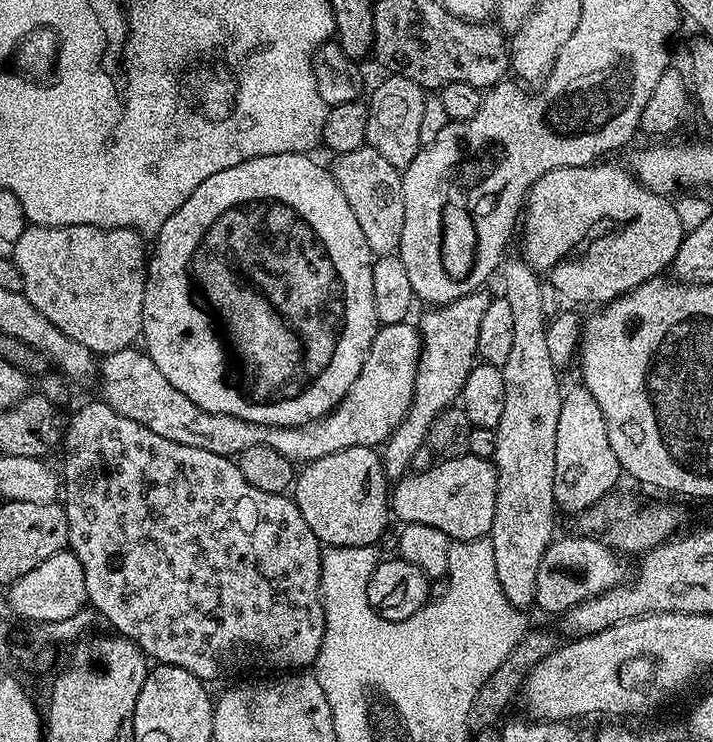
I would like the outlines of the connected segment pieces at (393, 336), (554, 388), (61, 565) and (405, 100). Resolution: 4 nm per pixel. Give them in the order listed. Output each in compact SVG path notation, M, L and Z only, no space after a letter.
M405 322L377 327L362 370L342 402L321 420L312 420L301 428L271 428L269 424L255 424L230 414L202 410L202 406L190 402L182 390L170 386L147 351L136 346L118 350L99 361L98 381L104 395L101 397L115 412L146 426L146 430L154 430L161 438L182 442L182 446L198 446L198 450L210 450L210 454L229 458L239 457L240 452L250 450L250 446L270 446L270 450L278 450L278 454L293 462L326 458L326 454L354 446L376 448L404 421L412 405L422 341L419 331L410 325Z
M522 258L516 260L505 259L502 264L502 276L504 272L504 290L502 296L510 304L511 316L514 321L514 336L511 343L510 356L506 358L506 362L502 366L504 374L504 385L506 386L506 406L502 406L502 418L495 428L498 434L498 446L494 463L496 465L496 501L494 502L494 522L490 539L494 546L494 570L498 570L498 584L502 586L502 594L506 594L506 598L511 604L521 610L528 610L533 607L536 595L534 594L534 586L538 578L538 566L542 562L542 554L546 554L546 550L552 545L556 528L556 516L558 517L558 509L556 507L556 499L554 498L554 446L556 445L556 435L558 434L558 410L560 409L560 397L562 395L562 387L560 388L560 380L558 370L554 366L554 362L550 362L550 353L546 346L546 330L548 329L548 320L542 314L542 288L541 277L529 266Z
M70 550L46 558L42 566L34 566L30 574L22 574L22 578L15 580L7 592L9 606L29 622L58 622L73 618L88 604L86 574L82 574L82 562L78 562Z
M395 74L385 75L385 80L367 97L368 121L366 122L367 147L378 150L390 166L401 170L408 167L410 162L421 150L420 135L422 134L422 110L426 99L425 89L421 88L410 78Z

